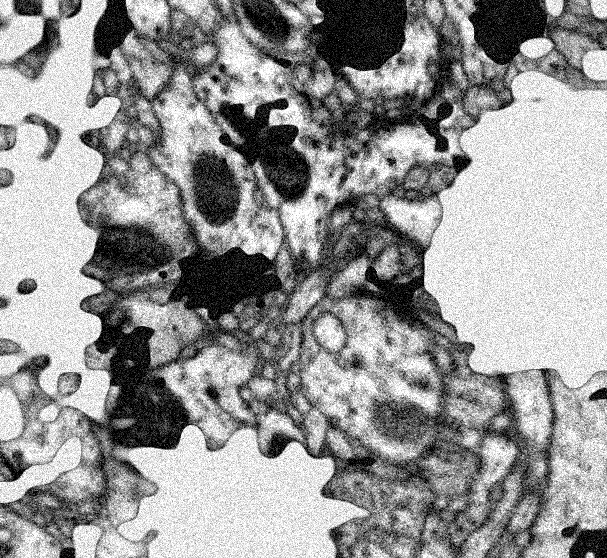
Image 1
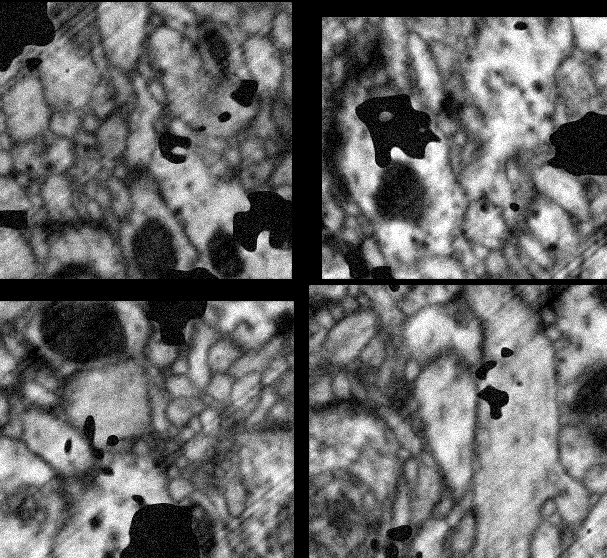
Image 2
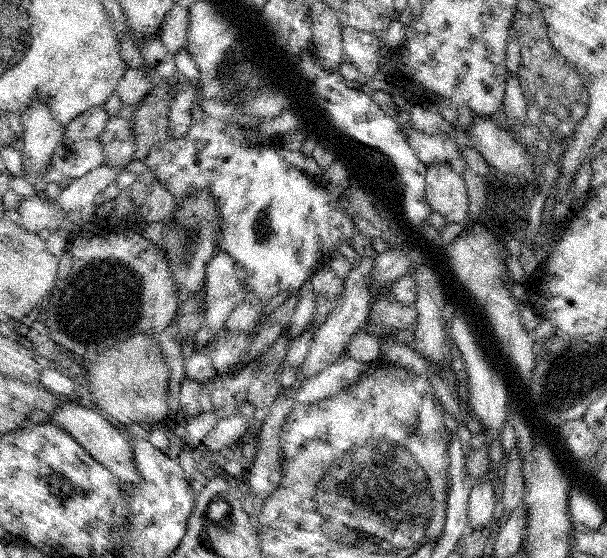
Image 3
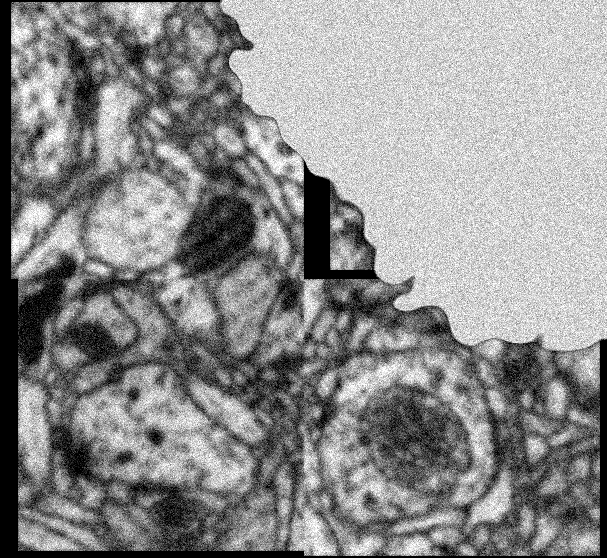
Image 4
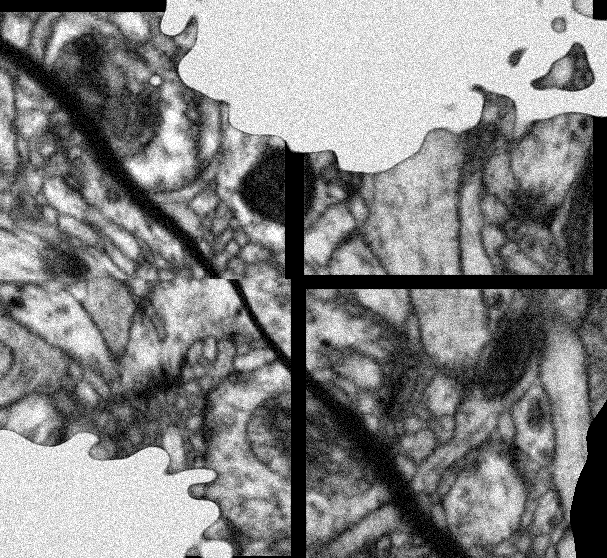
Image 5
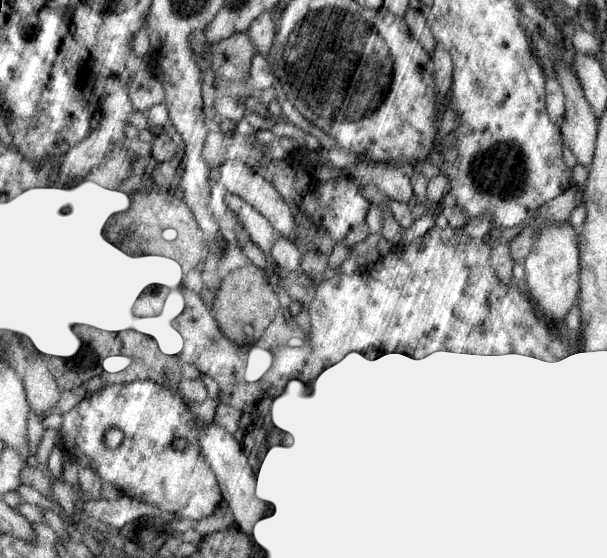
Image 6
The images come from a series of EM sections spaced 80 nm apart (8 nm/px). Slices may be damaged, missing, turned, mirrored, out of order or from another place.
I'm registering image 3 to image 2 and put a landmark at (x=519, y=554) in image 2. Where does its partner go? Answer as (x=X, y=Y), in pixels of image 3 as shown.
(x=565, y=514)

